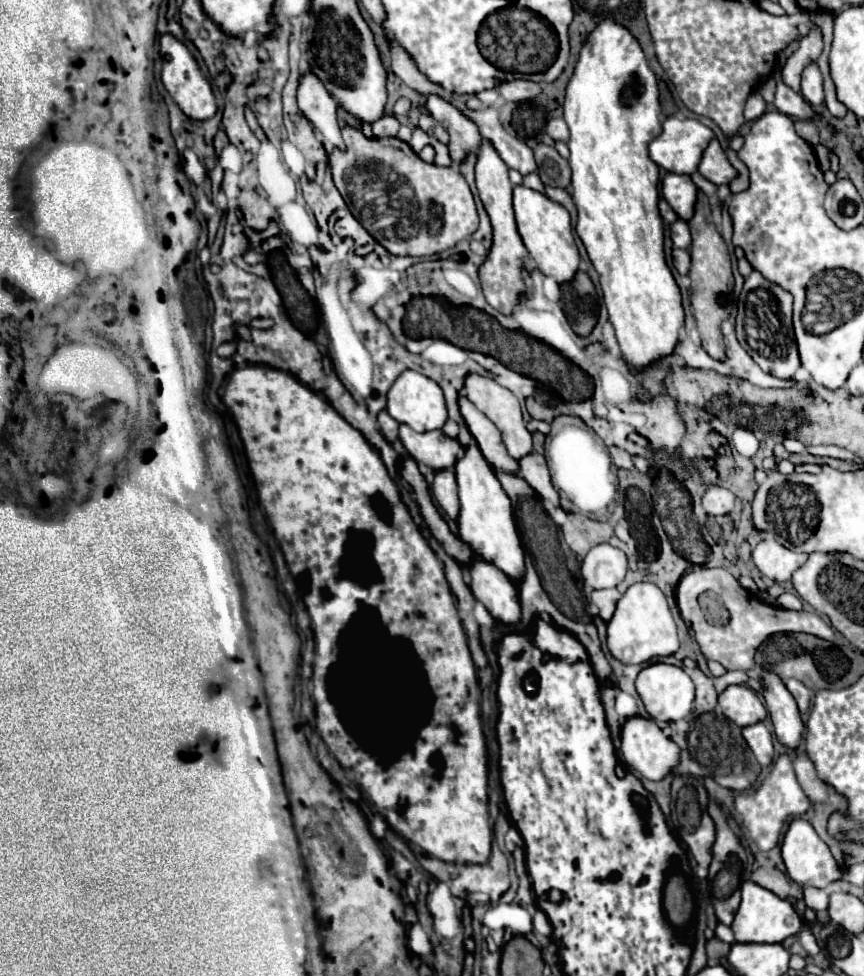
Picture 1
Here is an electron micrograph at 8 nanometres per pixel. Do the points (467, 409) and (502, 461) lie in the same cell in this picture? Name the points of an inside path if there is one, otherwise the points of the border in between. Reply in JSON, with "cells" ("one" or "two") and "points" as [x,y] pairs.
{"cells":"one","points":[[483,435]]}

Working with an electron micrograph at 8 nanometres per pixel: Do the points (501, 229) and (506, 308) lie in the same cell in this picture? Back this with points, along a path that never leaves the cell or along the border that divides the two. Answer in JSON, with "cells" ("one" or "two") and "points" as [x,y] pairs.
{"cells":"one","points":[[512,240],[511,268]]}

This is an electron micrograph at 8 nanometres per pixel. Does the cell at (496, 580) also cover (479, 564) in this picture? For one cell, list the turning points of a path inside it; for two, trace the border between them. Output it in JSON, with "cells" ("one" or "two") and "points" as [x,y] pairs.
{"cells":"one","points":[[487,574]]}

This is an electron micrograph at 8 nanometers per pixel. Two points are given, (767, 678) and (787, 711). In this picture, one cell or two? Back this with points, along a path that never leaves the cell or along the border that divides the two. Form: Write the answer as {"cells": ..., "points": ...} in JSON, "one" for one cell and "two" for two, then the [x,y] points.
{"cells":"one","points":[[788,710]]}

